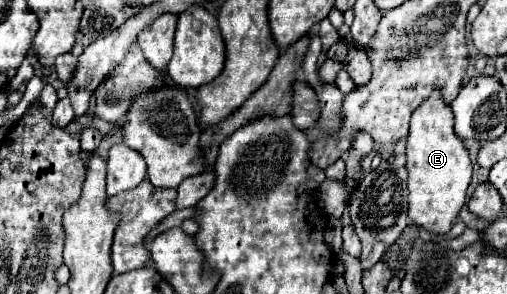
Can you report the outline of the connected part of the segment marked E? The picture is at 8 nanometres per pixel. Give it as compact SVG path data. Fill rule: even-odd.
M440 91L430 95L414 113L410 121L406 145L406 171L408 171L408 217L416 227L430 233L444 235L454 225L472 177L472 161L458 137L454 137L454 117L450 107L438 97Z

